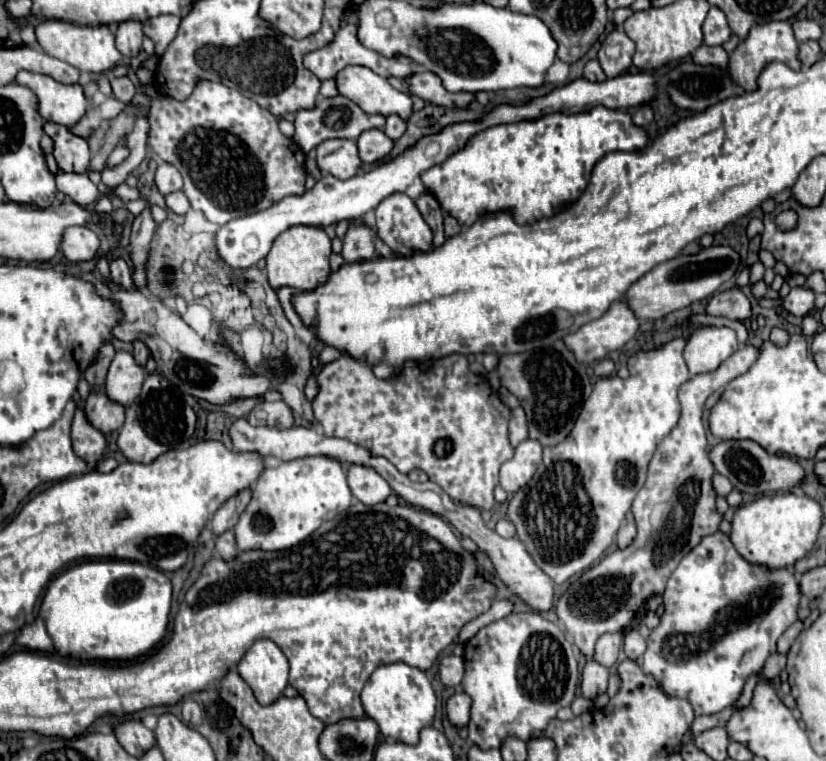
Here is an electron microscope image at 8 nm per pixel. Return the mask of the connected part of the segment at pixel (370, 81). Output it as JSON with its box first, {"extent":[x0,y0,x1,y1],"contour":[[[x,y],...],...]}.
{"extent":[336,66,414,120],"contour":[[[348,66],[336,74],[336,84],[342,96],[348,96],[368,114],[396,114],[402,120],[408,120],[414,112],[410,94],[396,90],[386,78],[374,74],[370,68]]]}

